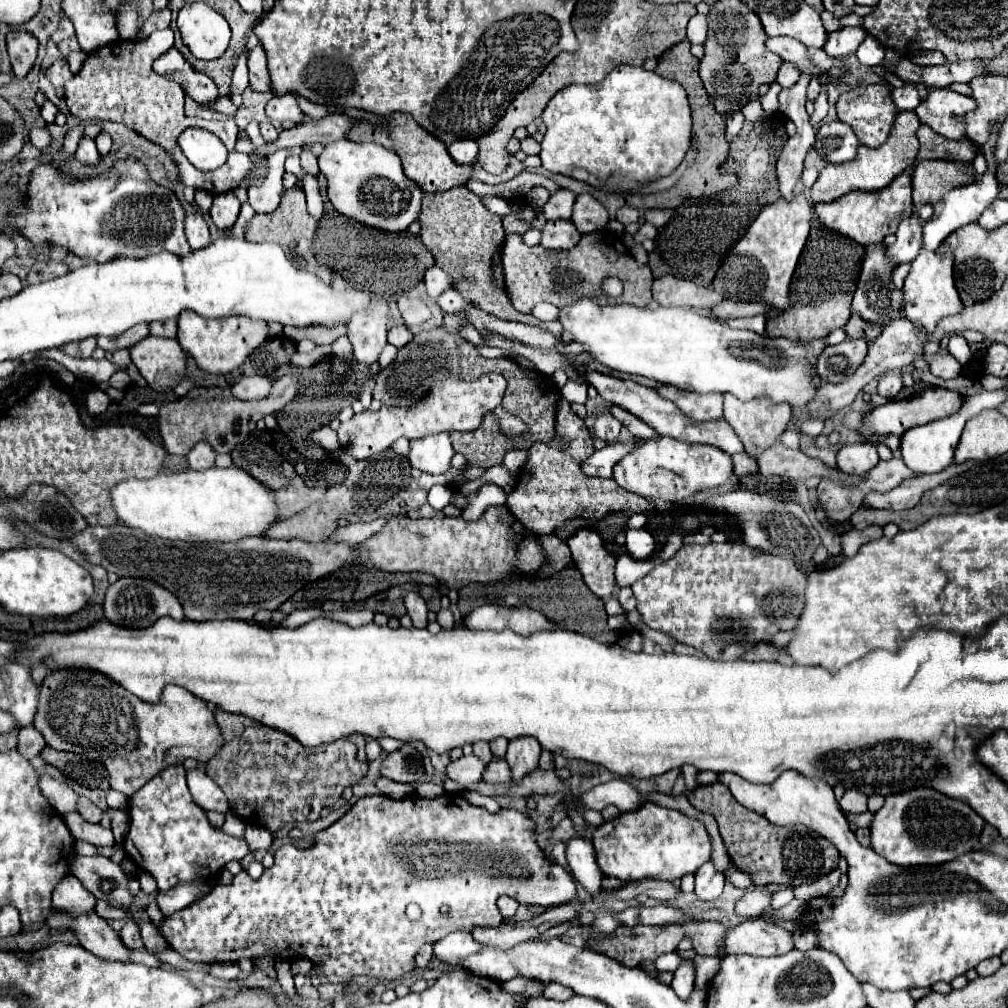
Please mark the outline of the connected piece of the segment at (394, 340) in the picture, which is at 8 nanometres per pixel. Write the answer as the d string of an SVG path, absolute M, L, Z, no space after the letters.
M401 325L401 327L391 327L391 329L389 329L389 343L395 345L397 349L403 347L403 345L407 345L411 339L413 339L413 333L411 333L405 325Z

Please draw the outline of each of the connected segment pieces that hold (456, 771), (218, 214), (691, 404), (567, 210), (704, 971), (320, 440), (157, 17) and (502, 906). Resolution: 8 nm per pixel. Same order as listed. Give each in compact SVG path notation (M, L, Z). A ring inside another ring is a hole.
M469 755L469 757L461 757L457 761L451 761L447 765L447 769L445 769L447 777L453 779L453 781L457 781L463 787L473 785L473 783L479 783L483 771L485 771L485 765L475 755Z
M227 191L227 193L219 193L213 197L213 207L211 207L211 219L213 223L223 229L223 231L229 231L233 227L233 223L237 221L237 215L239 215L239 199L233 195L233 191Z
M657 385L657 393L663 399L673 401L693 421L715 421L723 417L723 395L721 393L699 395L699 393L683 391L671 385Z
M559 189L555 191L547 205L543 207L543 215L549 221L557 221L557 219L571 219L571 211L573 211L573 203L575 203L575 193L569 189Z
M695 955L693 965L695 965L695 989L707 989L711 979L715 977L719 969L719 957L701 957Z
M327 425L311 431L307 443L309 443L309 445L319 445L319 447L323 447L325 451L337 451L337 449L341 447L339 441L337 441L337 433L335 433L331 427L327 427Z
M163 9L163 11L151 13L151 17L143 23L143 27L139 29L139 33L137 33L135 39L149 37L151 31L155 31L155 29L163 29L163 27L169 27L169 23L171 23L171 13L169 13L169 9Z
M499 897L497 899L497 907L499 907L499 911L501 911L501 915L503 915L503 919L511 919L513 915L515 915L515 911L517 911L517 907L519 907L519 903L517 901L513 901L511 897Z

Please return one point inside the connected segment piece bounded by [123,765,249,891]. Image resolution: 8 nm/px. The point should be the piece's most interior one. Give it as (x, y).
(169, 836)

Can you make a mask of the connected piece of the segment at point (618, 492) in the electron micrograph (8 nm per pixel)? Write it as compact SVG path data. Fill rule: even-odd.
M561 399L557 409L557 439L565 441L565 447L559 447L559 441L551 443L535 443L529 449L529 461L523 465L519 473L519 481L515 491L507 497L509 511L531 531L539 535L553 533L555 527L565 523L567 519L581 517L587 521L603 519L607 513L617 511L631 511L631 513L645 513L655 507L653 501L643 499L635 493L619 489L613 479L589 477L581 471L581 461L593 453L593 437L585 427L583 419L569 409L569 401Z

